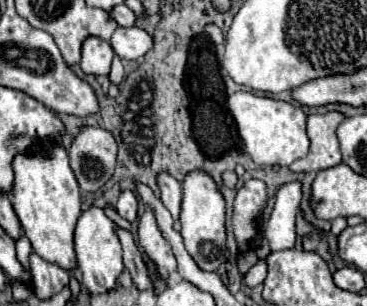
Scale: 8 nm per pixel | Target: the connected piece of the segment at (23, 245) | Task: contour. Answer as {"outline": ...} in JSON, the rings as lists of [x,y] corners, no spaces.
{"outline":[[[21,235],[19,239],[17,239],[17,259],[27,267],[27,255],[31,253],[31,243],[29,243],[29,239],[25,237],[25,235]]]}

